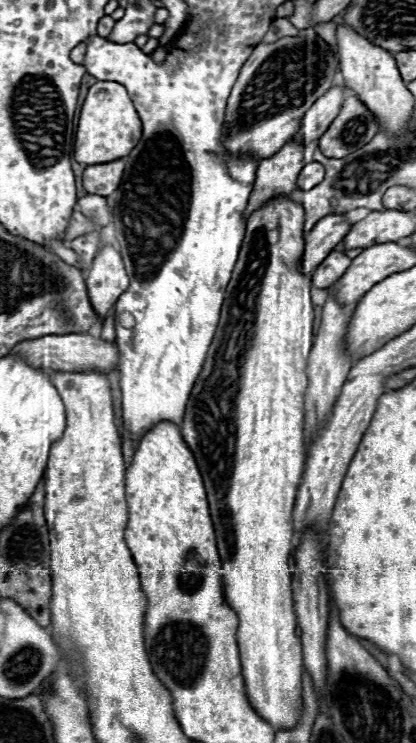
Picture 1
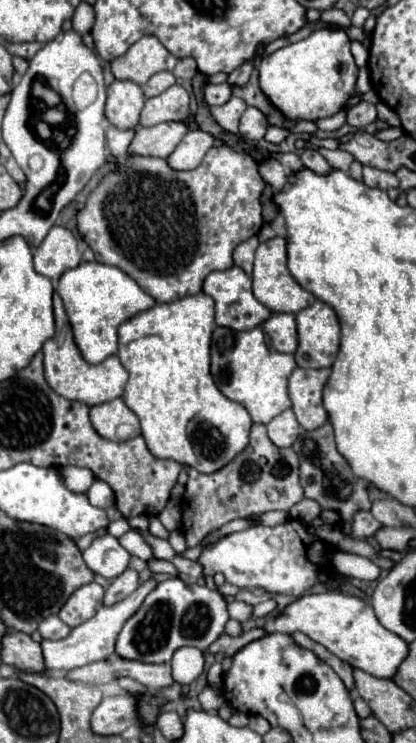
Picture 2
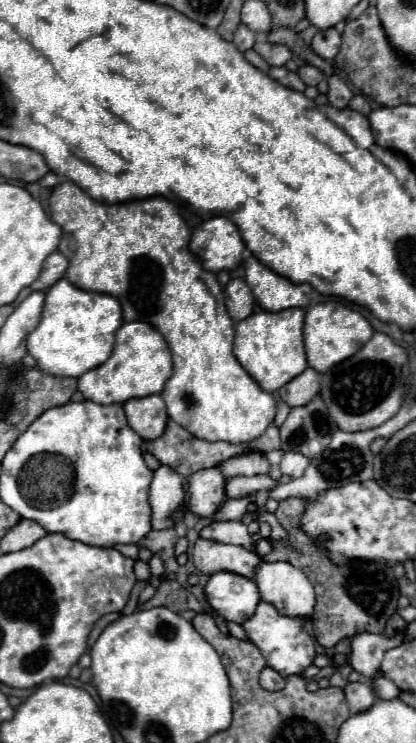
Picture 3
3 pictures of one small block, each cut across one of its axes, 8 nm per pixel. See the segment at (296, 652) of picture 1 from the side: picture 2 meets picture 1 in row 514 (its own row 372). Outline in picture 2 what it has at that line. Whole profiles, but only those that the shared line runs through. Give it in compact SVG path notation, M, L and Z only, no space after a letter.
M216 326L210 350L212 350L212 376L216 386L224 396L242 404L250 412L252 422L268 424L276 414L290 408L288 376L296 368L294 356L270 348L260 328L234 332L230 328Z

